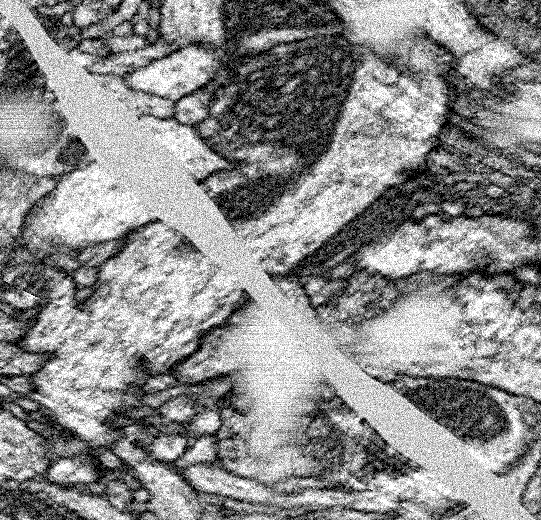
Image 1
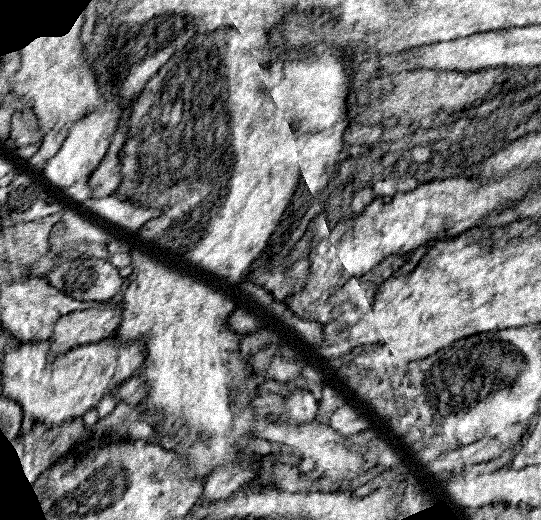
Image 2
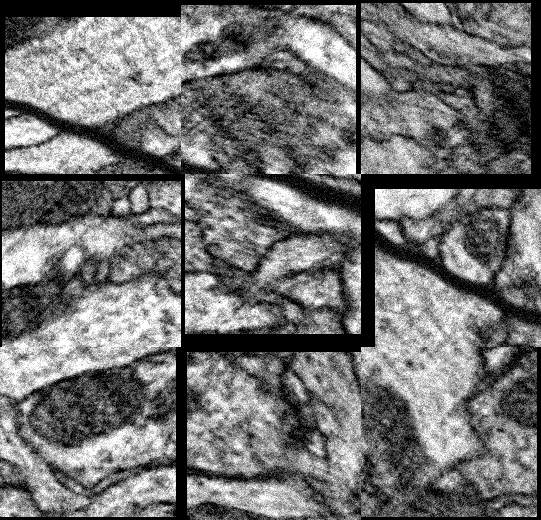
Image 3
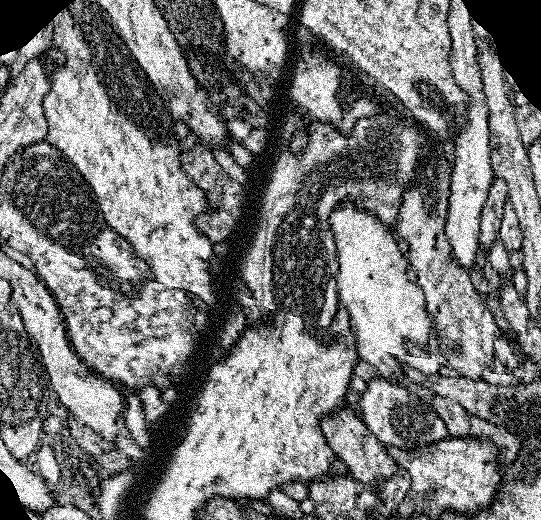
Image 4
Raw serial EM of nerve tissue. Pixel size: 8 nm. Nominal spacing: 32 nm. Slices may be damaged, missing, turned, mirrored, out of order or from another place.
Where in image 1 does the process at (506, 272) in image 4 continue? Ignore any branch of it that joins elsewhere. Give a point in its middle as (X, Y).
(116, 46)

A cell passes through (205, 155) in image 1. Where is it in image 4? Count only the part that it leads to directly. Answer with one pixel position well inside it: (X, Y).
(384, 309)

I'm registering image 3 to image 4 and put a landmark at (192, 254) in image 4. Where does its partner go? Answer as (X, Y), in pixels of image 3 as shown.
(208, 290)

